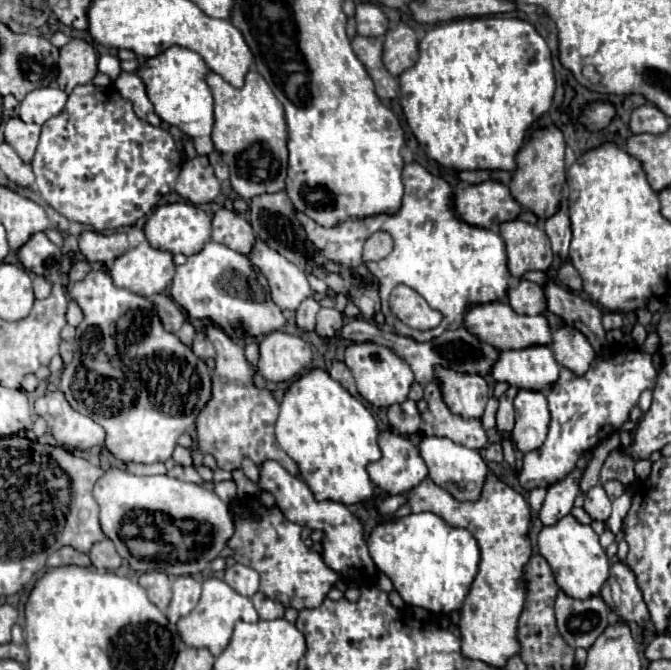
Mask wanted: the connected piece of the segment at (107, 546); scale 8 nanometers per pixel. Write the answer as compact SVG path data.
M108 537L98 541L90 549L90 559L92 559L92 565L96 569L104 569L104 571L116 571L122 565L122 559L116 553L116 547L114 547L114 543Z

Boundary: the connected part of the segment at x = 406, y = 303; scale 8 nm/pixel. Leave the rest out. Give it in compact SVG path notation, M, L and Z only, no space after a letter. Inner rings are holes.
M398 285L390 293L388 303L390 303L392 315L396 315L404 325L412 329L420 329L420 331L434 329L442 321L442 313L430 309L428 303L410 287Z

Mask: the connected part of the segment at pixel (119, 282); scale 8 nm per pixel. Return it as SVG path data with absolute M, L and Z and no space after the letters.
M142 241L114 261L110 277L116 287L136 295L150 297L162 293L174 277L172 253L154 249L148 241Z

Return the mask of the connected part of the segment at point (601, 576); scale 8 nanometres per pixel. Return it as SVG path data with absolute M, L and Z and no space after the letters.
M564 515L558 523L542 527L538 535L538 551L548 561L558 587L566 595L572 595L574 599L586 599L588 595L598 595L604 581L608 579L610 561L604 549L600 547L598 535L590 525L578 523L572 515Z

